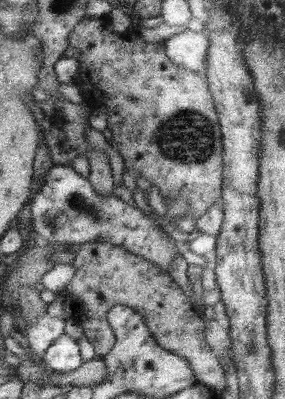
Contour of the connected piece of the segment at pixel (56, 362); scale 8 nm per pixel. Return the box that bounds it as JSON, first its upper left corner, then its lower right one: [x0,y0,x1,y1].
[42,334,85,373]

